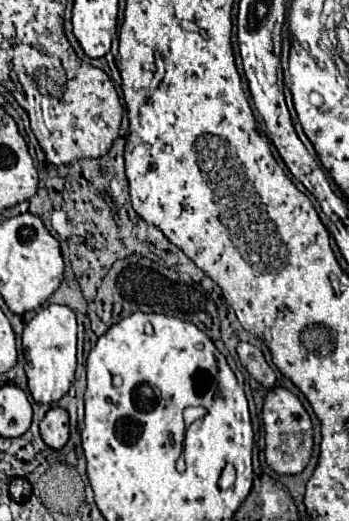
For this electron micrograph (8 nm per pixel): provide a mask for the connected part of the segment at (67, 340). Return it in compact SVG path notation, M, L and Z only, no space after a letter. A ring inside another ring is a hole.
M49 304L43 308L23 330L23 350L27 352L29 368L25 368L29 390L35 402L53 404L61 400L71 388L75 376L75 344L77 344L77 322L71 308L61 304Z

